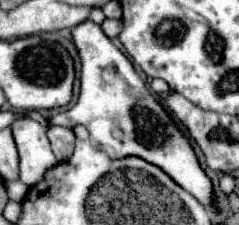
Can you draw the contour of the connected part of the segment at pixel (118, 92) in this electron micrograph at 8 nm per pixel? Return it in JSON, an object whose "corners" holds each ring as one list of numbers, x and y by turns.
{"corners":[[85,19,71,31,75,49,81,59,81,89,79,101,69,111,51,117,51,123,63,127,85,125,91,133,91,143,95,149,107,151,111,159,121,159,125,155,137,155,157,167,161,167,175,183,189,191,197,201,211,209,211,181,199,167,199,161,185,139,185,135,171,121,167,111,149,93,145,81,137,75,131,61,111,43,103,29]]}

